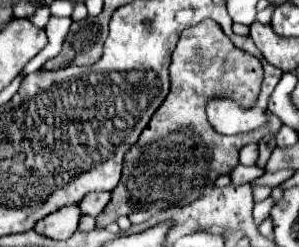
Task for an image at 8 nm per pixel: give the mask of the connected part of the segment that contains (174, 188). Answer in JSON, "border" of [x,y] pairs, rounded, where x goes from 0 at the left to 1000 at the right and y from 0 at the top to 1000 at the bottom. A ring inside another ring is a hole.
{"border":[[[679,81],[612,121],[572,251],[572,364],[512,462],[458,583],[418,623],[411,713],[378,769],[371,818],[318,883],[324,923],[351,923],[398,874],[458,850],[532,850],[545,834],[639,826],[726,713],[766,704],[799,664],[799,607],[833,575],[866,575],[886,543],[926,543],[946,494],[893,445],[893,502],[786,551],[726,543],[686,470],[686,429],[719,397],[773,397],[806,437],[846,437],[873,364],[873,251],[806,211],[739,130],[712,81]]]}

